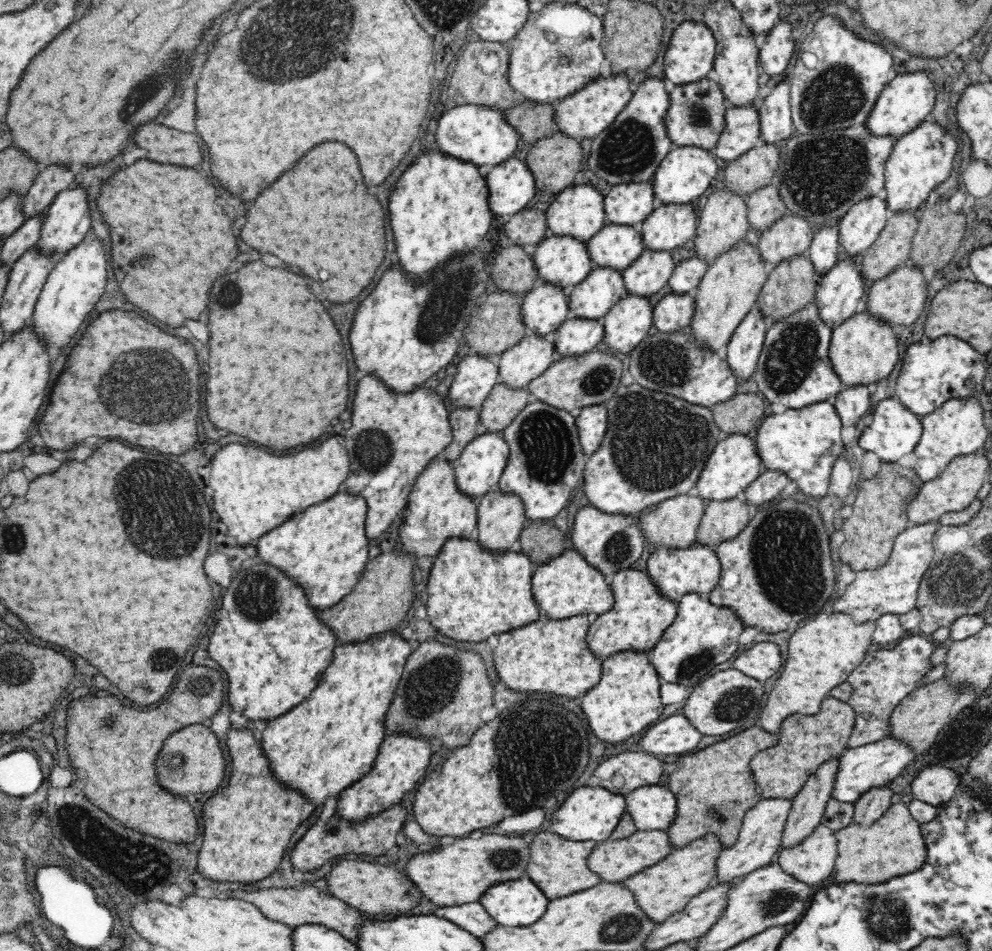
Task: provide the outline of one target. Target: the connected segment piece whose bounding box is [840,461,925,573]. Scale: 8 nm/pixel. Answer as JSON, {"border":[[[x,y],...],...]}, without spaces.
{"border":[[[898,461],[883,463],[880,472],[872,478],[858,477],[860,488],[857,488],[854,512],[842,526],[846,536],[840,546],[842,563],[849,564],[856,573],[884,566],[890,559],[895,539],[910,527],[906,508],[924,483],[914,469],[902,467]]]}

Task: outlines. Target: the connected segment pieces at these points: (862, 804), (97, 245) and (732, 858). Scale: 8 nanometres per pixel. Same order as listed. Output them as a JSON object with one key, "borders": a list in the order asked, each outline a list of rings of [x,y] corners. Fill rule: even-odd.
{"borders":[[[[880,786],[880,788],[870,788],[867,794],[864,794],[855,802],[855,811],[852,822],[855,822],[862,828],[872,826],[888,808],[894,792],[889,786]]],[[[92,240],[90,244],[80,242],[76,248],[68,250],[49,272],[30,320],[35,334],[39,334],[47,348],[62,350],[70,342],[70,338],[74,338],[78,326],[86,320],[86,316],[90,314],[90,310],[104,292],[106,268],[108,264],[104,246],[100,240]]],[[[770,798],[757,802],[754,808],[748,810],[742,818],[742,828],[736,842],[730,848],[723,849],[716,860],[716,878],[712,884],[734,881],[770,864],[781,850],[781,838],[791,807],[791,800]]]]}

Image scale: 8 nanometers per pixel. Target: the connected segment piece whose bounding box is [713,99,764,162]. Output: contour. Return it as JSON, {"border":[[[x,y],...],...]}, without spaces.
{"border":[[[727,99],[726,104],[727,114],[725,119],[726,123],[724,123],[724,130],[722,130],[720,138],[718,138],[718,144],[716,144],[713,149],[716,159],[720,162],[732,162],[736,160],[738,156],[742,156],[744,152],[748,152],[750,148],[761,146],[764,143],[759,129],[760,114],[754,108],[754,105],[752,107],[734,107],[728,104]]]}

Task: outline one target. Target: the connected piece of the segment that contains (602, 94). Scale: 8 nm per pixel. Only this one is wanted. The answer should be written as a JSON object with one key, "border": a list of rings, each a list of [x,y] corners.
{"border":[[[626,73],[613,75],[610,78],[602,76],[593,79],[584,89],[566,96],[560,100],[560,104],[555,110],[555,125],[559,132],[563,132],[570,138],[576,140],[591,140],[606,130],[610,124],[626,109],[628,102],[632,98],[630,82]]]}

